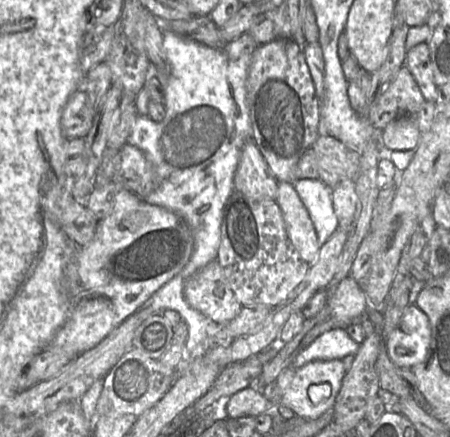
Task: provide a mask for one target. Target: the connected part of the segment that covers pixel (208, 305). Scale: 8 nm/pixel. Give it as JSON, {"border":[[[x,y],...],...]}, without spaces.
{"border":[[[217,259],[186,281],[184,298],[193,309],[216,325],[230,322],[242,308]]]}

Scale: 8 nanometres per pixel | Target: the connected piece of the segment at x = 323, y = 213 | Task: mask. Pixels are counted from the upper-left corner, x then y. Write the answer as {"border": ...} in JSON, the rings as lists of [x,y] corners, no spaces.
{"border":[[[297,179],[293,185],[310,215],[322,246],[339,227],[332,193],[320,179]]]}

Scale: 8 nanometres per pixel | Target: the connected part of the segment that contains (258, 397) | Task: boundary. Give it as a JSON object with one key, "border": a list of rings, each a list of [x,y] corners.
{"border":[[[248,386],[228,398],[226,412],[228,418],[255,417],[274,405],[279,404],[267,400],[257,387]]]}

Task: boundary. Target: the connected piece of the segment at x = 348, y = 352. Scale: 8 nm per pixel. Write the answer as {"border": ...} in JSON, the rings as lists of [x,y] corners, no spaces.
{"border":[[[333,328],[316,337],[305,349],[300,351],[293,361],[295,369],[312,360],[343,359],[355,356],[359,349],[343,328]]]}

